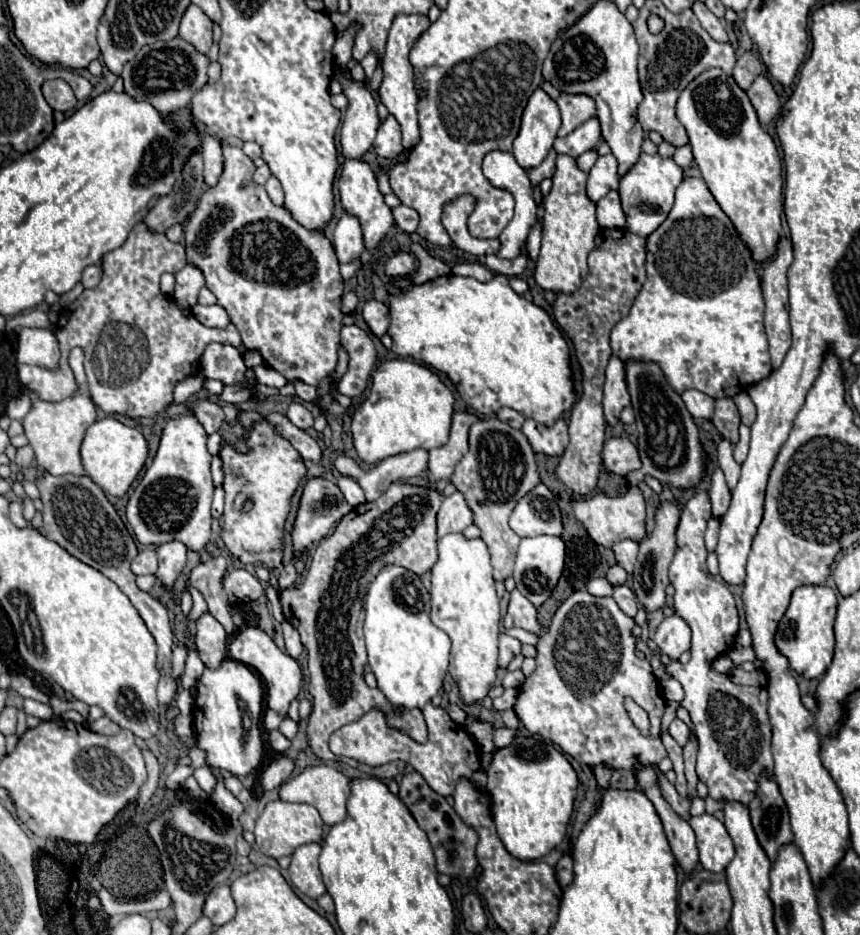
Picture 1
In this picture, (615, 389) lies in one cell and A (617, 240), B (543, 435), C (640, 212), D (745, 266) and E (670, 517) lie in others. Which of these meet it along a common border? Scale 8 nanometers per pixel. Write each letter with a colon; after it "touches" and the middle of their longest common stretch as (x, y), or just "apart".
A: touches (602, 392)
B: apart
C: apart
D: touches (618, 357)
E: apart

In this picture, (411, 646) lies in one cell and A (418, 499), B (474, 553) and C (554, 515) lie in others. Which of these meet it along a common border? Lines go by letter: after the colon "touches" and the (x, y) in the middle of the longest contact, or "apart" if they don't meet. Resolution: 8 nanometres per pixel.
A: touches (365, 601)
B: touches (442, 631)
C: apart

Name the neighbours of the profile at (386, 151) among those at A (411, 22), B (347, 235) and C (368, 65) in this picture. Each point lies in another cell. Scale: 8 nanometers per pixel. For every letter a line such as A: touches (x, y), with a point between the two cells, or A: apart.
A: touches (400, 130)
B: apart
C: apart

